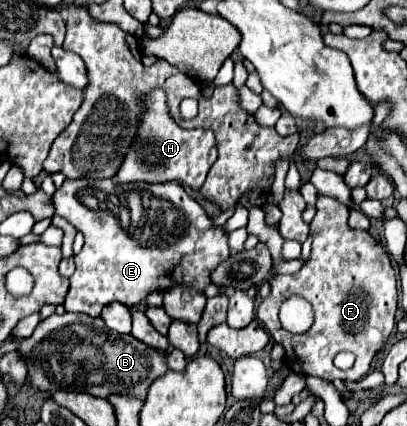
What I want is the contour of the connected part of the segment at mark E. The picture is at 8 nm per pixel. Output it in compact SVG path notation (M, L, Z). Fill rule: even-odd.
M78 178L78 180L64 180L64 184L54 192L52 196L52 204L54 204L54 214L66 218L74 228L78 228L84 238L86 238L86 246L82 248L80 254L74 256L74 262L76 262L76 272L70 276L70 290L66 294L66 300L64 300L64 308L68 312L84 312L84 314L90 314L90 316L100 316L102 308L108 306L110 302L122 302L126 304L128 308L132 306L138 306L150 292L154 290L168 290L176 284L184 284L184 286L192 286L196 288L198 292L204 294L206 286L210 284L210 274L214 272L214 268L224 262L228 256L230 256L230 246L228 246L228 234L222 226L214 226L214 220L206 214L206 210L184 190L184 186L180 182L158 182L158 184L146 184L146 182L132 182L132 184L116 184L114 180L88 180L88 178ZM132 192L132 228L124 228L124 222L120 220L120 196L126 196Z

